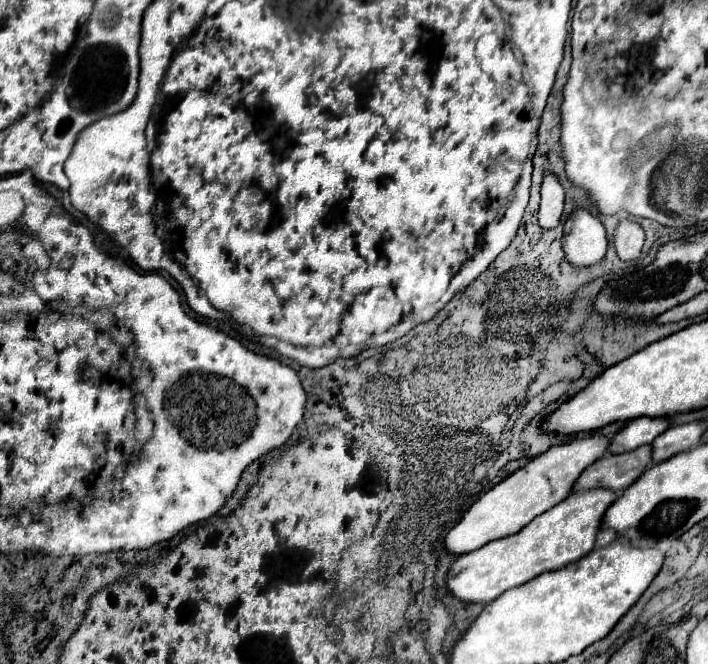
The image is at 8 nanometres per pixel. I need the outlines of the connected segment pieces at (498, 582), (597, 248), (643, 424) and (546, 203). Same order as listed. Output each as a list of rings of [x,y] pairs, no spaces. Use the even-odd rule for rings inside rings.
[[[603,487],[573,491],[565,501],[535,517],[521,531],[461,555],[449,571],[449,591],[467,603],[491,603],[511,587],[519,587],[545,571],[561,569],[573,561],[579,561],[591,553],[595,537],[601,531],[603,515],[615,499],[617,493]]]
[[[577,209],[563,225],[563,251],[571,265],[591,267],[599,263],[609,247],[605,227],[587,209]]]
[[[649,417],[633,419],[625,429],[621,429],[615,437],[611,437],[613,443],[609,445],[609,453],[625,453],[641,445],[649,445],[657,435],[661,435],[669,427],[671,427],[669,419],[649,419]]]
[[[545,175],[541,185],[541,207],[539,207],[539,223],[545,229],[553,229],[559,225],[563,213],[563,187],[559,185],[555,175]]]

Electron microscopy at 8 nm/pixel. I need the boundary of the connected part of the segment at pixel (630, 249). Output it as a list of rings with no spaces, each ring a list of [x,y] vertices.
[[[621,221],[615,233],[615,249],[621,261],[637,261],[645,243],[645,231],[639,223]]]

